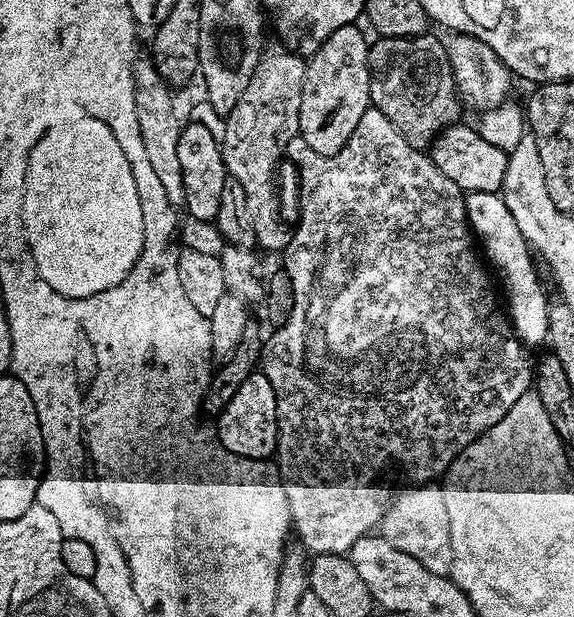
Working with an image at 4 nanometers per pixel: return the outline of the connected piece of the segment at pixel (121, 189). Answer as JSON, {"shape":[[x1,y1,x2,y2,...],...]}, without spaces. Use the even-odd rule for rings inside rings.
{"shape":[[66,105,56,145,38,149,28,158,22,221,42,281,68,299,84,299,105,291,118,285,130,273,144,244,142,205,138,205,138,188,134,186,130,163,123,156,122,149,118,149,114,133,110,133,100,118,78,113,74,105]]}

